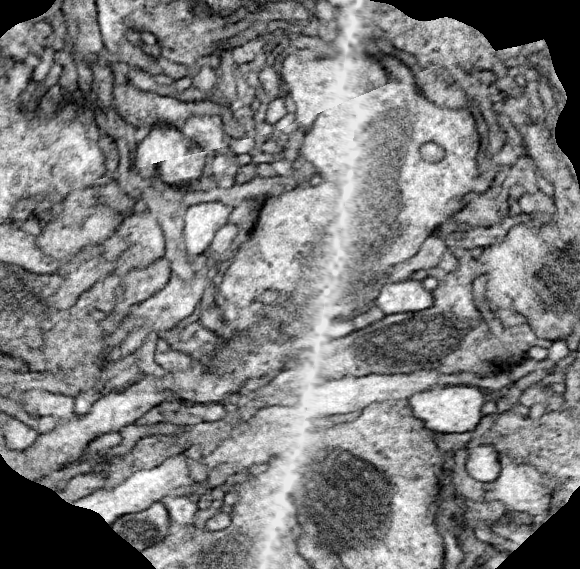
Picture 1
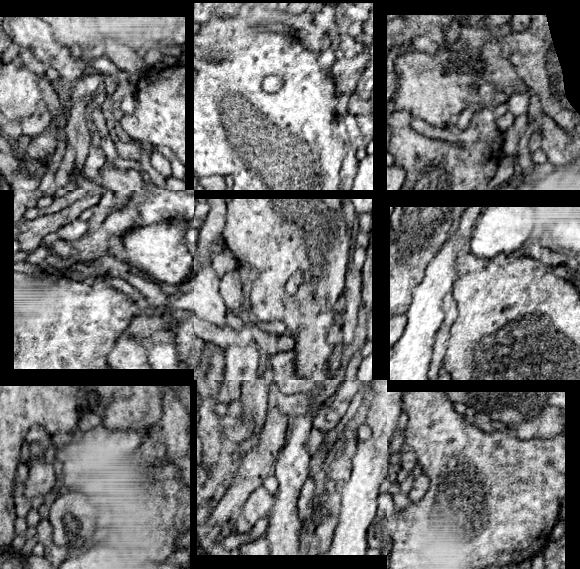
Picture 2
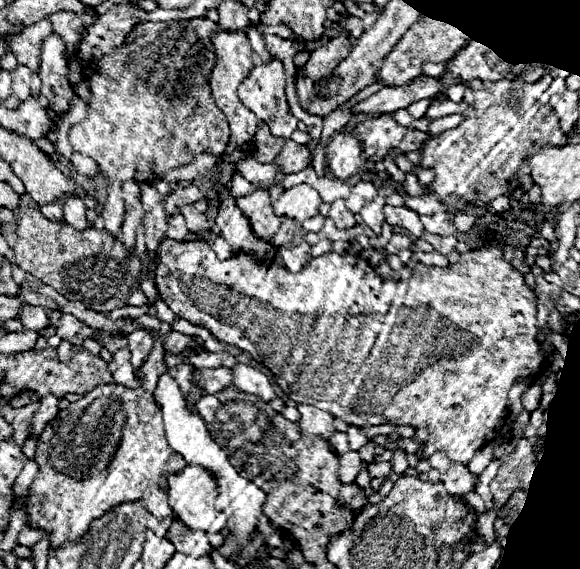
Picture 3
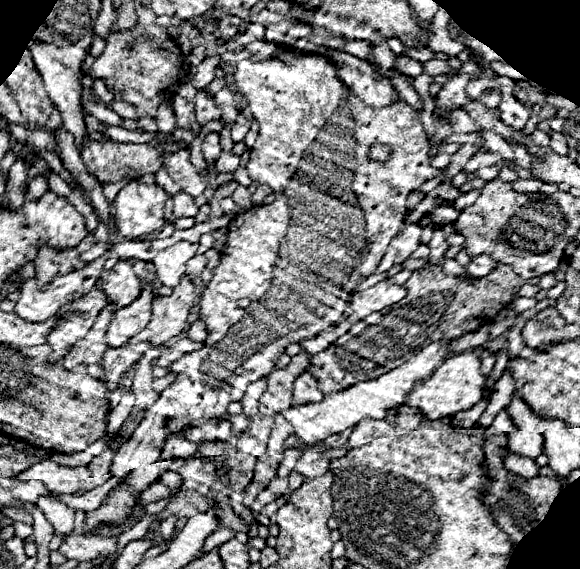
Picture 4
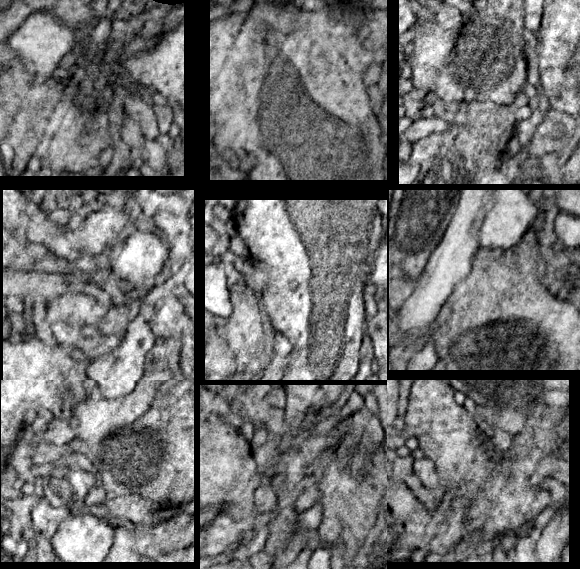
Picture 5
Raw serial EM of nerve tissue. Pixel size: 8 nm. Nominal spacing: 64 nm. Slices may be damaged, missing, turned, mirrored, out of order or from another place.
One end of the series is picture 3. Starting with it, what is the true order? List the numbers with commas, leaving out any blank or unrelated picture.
3, 5, 4, 1, 2

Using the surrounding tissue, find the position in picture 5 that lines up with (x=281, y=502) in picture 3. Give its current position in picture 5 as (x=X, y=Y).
(x=475, y=159)

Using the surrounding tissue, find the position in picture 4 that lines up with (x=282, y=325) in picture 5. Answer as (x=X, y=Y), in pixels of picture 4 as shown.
(x=205, y=318)

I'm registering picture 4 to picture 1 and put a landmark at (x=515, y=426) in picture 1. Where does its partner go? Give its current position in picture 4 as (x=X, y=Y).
(x=521, y=376)

